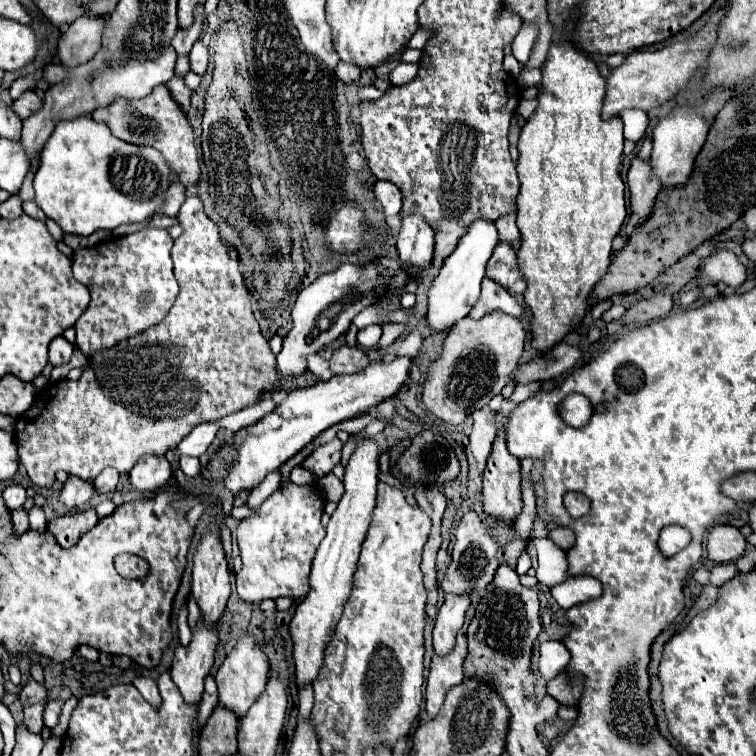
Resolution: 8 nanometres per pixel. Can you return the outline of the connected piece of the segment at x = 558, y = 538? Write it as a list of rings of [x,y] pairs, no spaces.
[[[555,528],[553,532],[549,532],[549,540],[555,542],[561,550],[565,550],[575,542],[575,536],[571,536],[569,528]]]

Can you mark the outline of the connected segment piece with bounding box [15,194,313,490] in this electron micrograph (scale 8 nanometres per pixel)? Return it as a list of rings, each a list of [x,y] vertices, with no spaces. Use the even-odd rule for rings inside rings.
[[[189,194],[177,218],[183,226],[183,234],[175,240],[171,256],[181,292],[169,314],[145,332],[121,340],[113,348],[95,352],[79,380],[65,378],[57,384],[49,384],[37,394],[35,404],[23,412],[23,416],[17,416],[15,440],[19,446],[19,460],[27,468],[31,482],[39,488],[49,490],[57,480],[55,474],[59,470],[87,482],[95,480],[105,468],[115,468],[119,474],[127,474],[139,458],[149,454],[163,456],[167,450],[177,448],[199,422],[213,422],[239,412],[271,390],[291,392],[311,384],[313,374],[309,370],[299,376],[279,378],[277,358],[253,316],[245,278],[239,272],[237,260],[229,256],[229,248],[219,236],[219,226],[205,214],[203,200],[197,194]],[[277,380],[281,382],[279,388],[275,388]]]

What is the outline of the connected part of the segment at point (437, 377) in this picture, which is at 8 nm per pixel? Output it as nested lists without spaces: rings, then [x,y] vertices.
[[[493,310],[481,320],[473,320],[471,316],[461,318],[449,332],[441,358],[431,366],[433,370],[423,390],[425,406],[449,424],[461,424],[471,412],[487,406],[511,380],[511,372],[523,354],[525,336],[523,322],[501,310]]]

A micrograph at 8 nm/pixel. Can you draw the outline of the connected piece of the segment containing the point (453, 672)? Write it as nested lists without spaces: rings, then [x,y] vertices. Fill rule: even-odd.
[[[459,632],[455,646],[451,648],[449,654],[445,656],[433,656],[431,660],[431,674],[427,678],[427,686],[425,686],[425,708],[429,718],[433,718],[443,700],[445,700],[445,692],[459,684],[459,680],[463,680],[463,660],[467,656],[467,640],[465,634]]]

